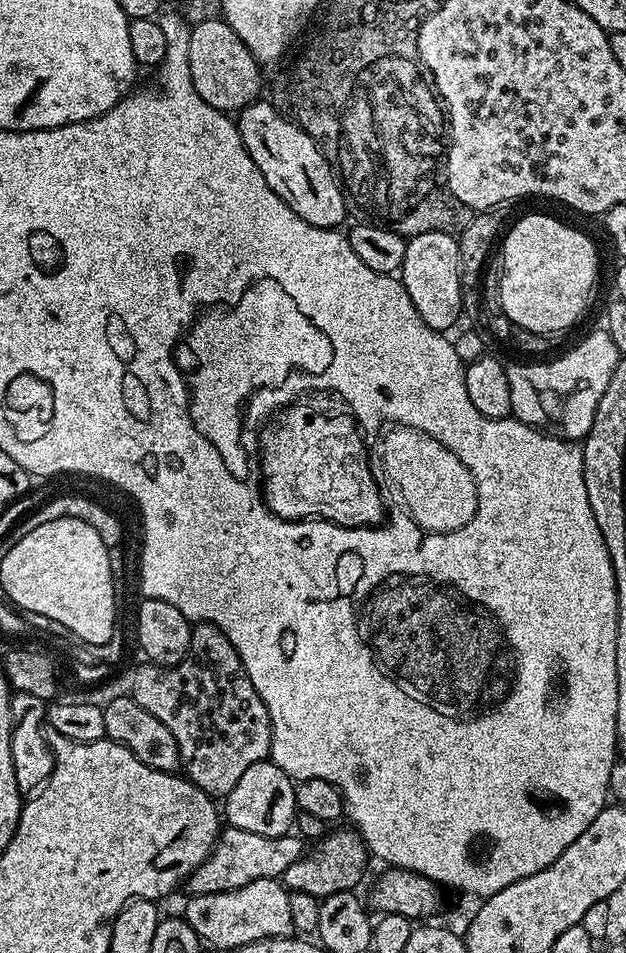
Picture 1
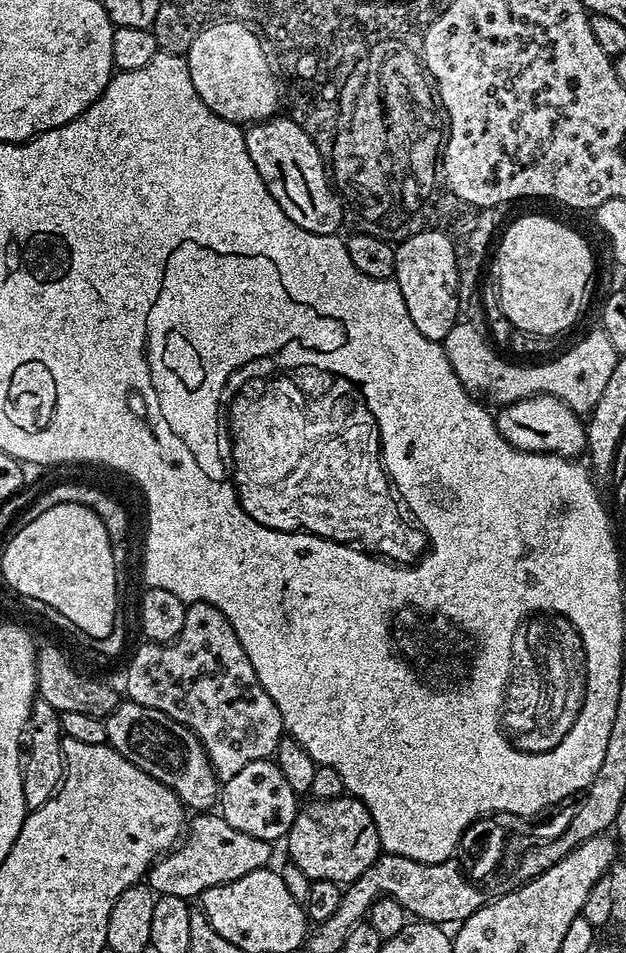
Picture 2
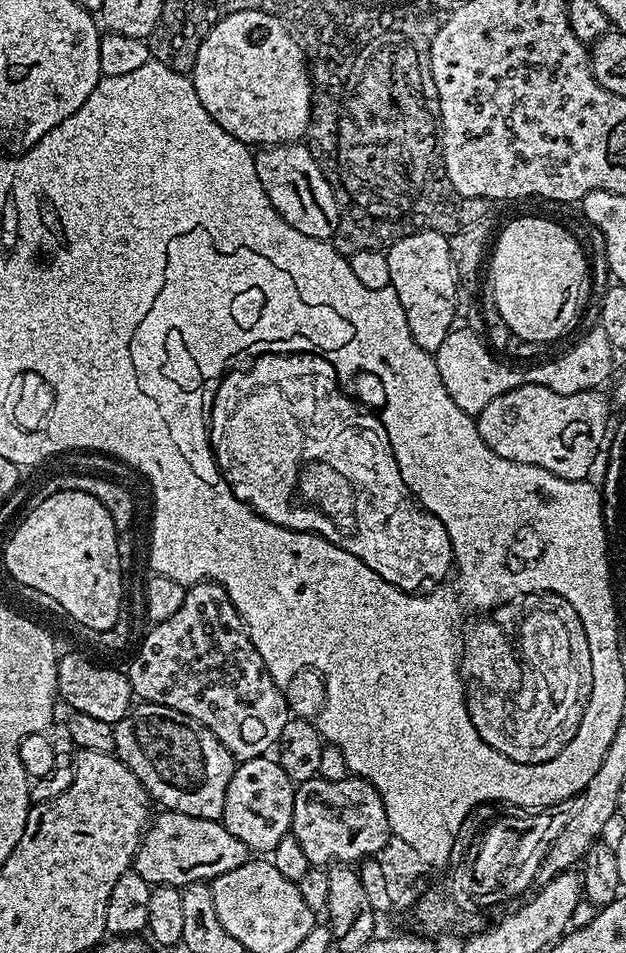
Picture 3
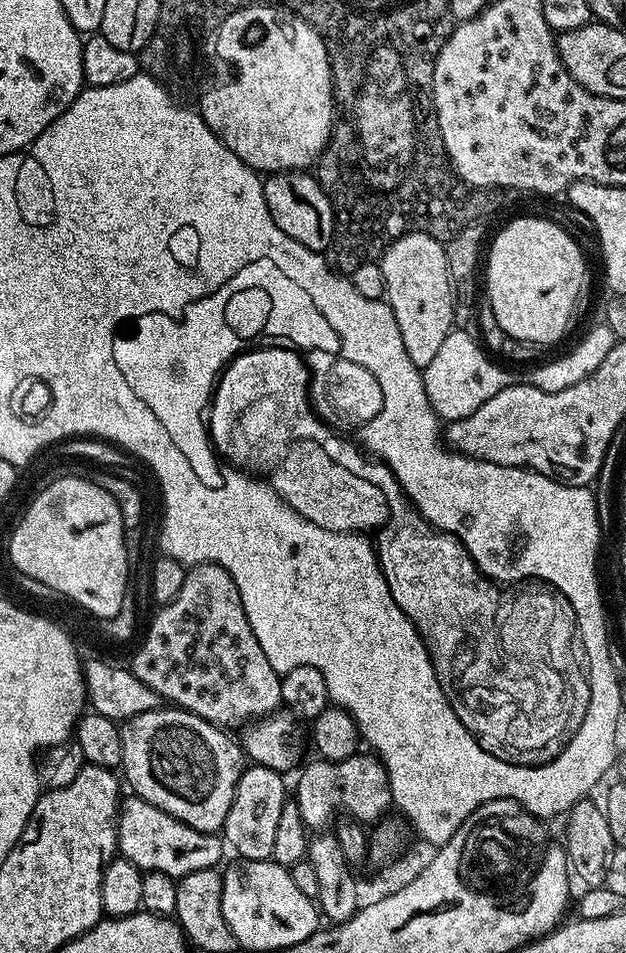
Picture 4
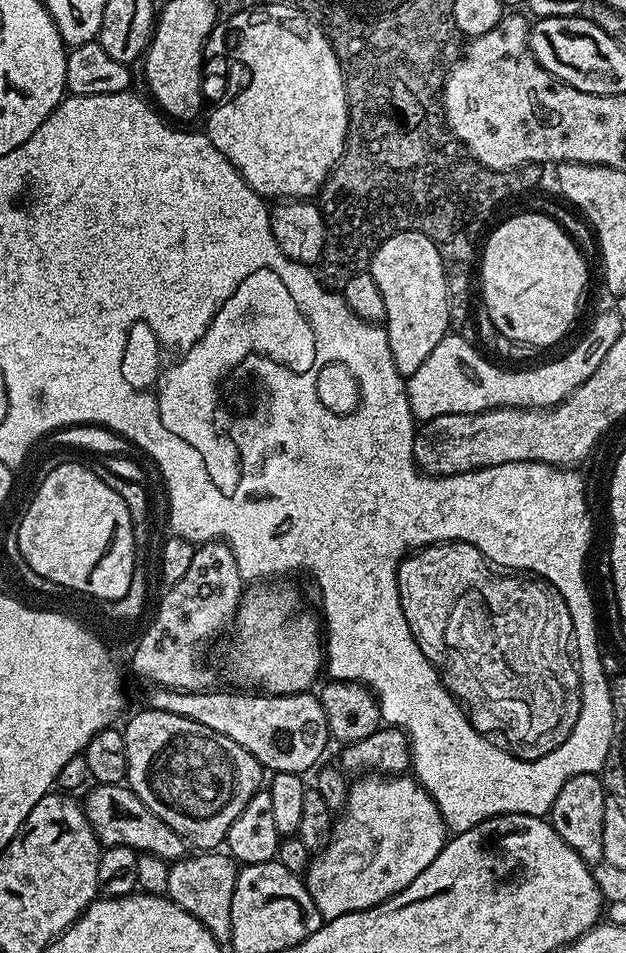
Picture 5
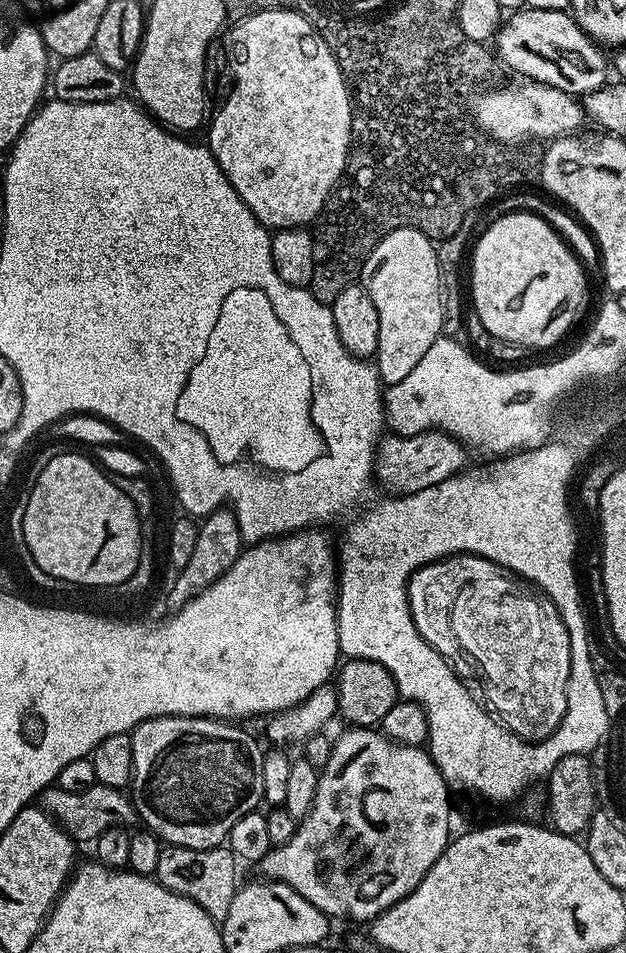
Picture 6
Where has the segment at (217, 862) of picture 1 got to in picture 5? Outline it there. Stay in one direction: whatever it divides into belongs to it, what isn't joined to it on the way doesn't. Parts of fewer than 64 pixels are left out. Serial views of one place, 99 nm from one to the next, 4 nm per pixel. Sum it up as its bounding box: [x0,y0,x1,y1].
[82,783,185,862]

